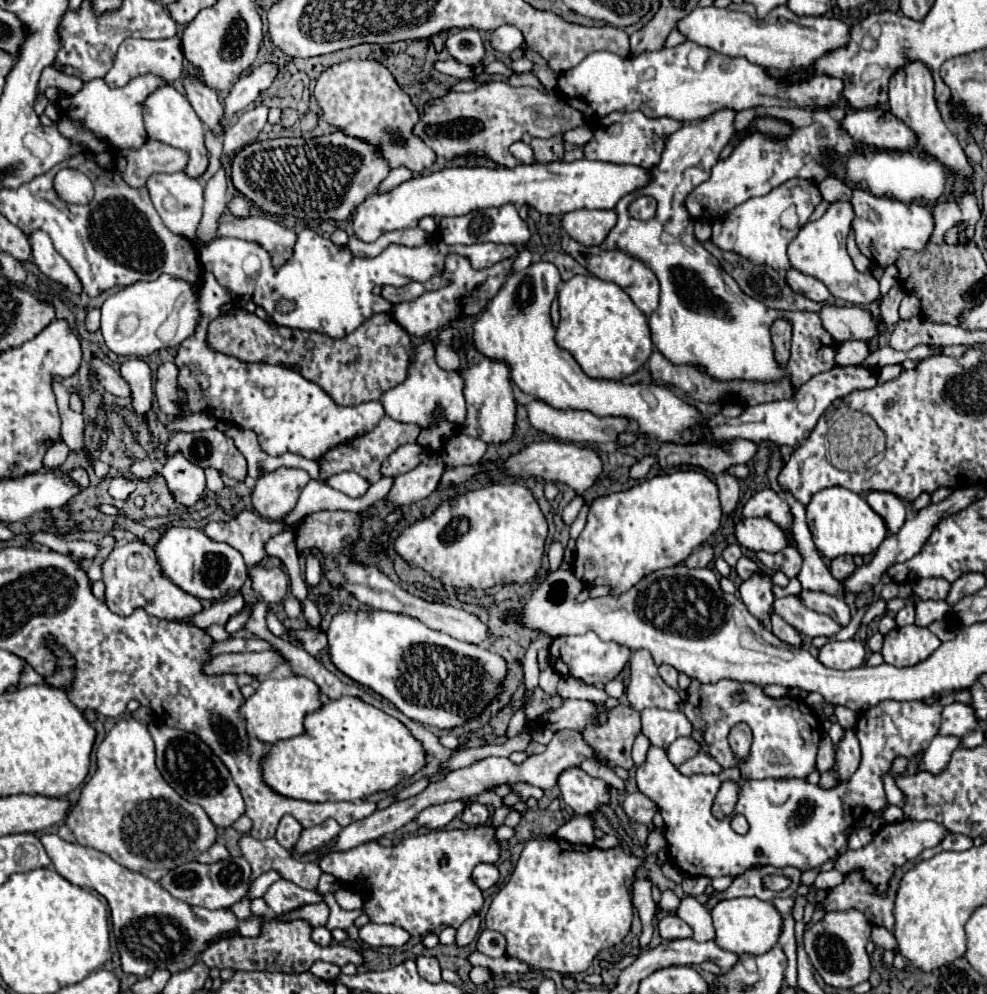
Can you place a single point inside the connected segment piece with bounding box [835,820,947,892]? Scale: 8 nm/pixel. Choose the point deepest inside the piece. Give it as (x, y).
(894, 844)

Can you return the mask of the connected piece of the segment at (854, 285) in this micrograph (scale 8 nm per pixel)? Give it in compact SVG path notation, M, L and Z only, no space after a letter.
M833 202L819 220L807 222L801 228L797 238L789 244L787 256L795 270L801 270L803 274L809 274L821 280L835 298L847 300L851 304L867 306L879 300L879 282L873 276L857 272L847 252L847 236L851 230L853 218L855 214L853 214L851 202Z

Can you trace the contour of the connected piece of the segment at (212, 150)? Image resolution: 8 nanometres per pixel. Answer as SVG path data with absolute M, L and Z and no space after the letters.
M210 132L204 135L205 137L205 146L209 153L209 166L201 177L202 182L207 182L211 176L213 176L220 167L219 158L219 150L223 150L223 138L214 137Z

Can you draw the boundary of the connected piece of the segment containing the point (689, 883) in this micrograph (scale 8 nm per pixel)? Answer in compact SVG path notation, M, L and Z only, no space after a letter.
M688 876L681 883L682 889L687 896L698 896L704 893L706 887L711 884L711 879L706 876Z

